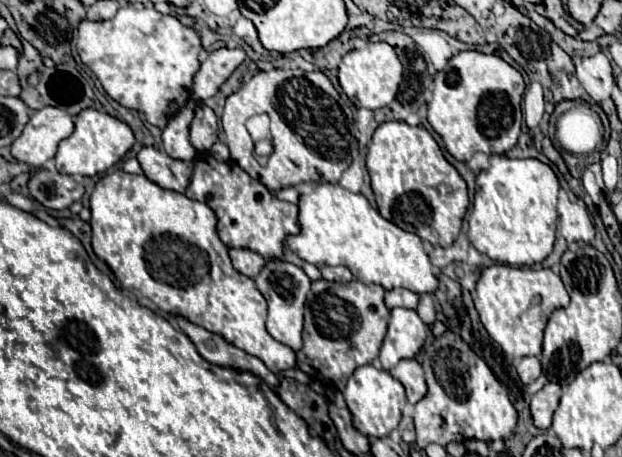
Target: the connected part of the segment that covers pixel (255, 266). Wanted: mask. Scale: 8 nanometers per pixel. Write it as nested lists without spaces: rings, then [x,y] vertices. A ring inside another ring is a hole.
[[[231,249],[229,255],[231,255],[231,261],[233,261],[233,267],[239,273],[247,275],[247,277],[255,277],[265,267],[265,259],[261,255],[257,255],[255,251],[249,251],[249,249]]]

